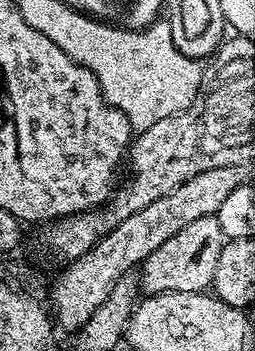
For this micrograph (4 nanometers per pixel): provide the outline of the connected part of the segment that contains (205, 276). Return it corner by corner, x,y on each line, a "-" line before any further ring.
203,216
187,224
187,228
179,228
171,240
159,244
151,256
143,263
143,290
146,295
166,294
167,292
208,291
215,280
215,268
219,264
219,252
223,252
227,239
216,216

